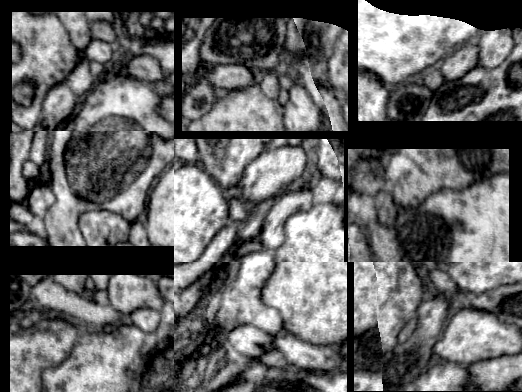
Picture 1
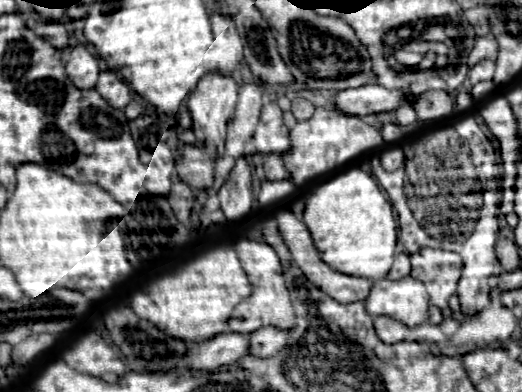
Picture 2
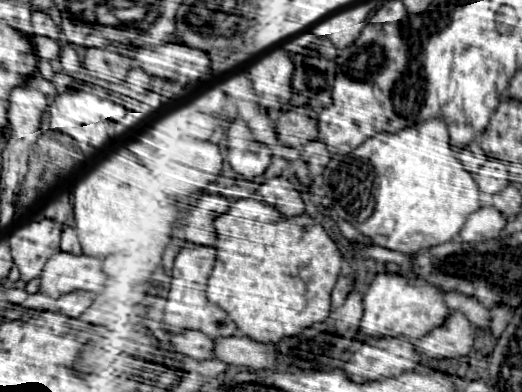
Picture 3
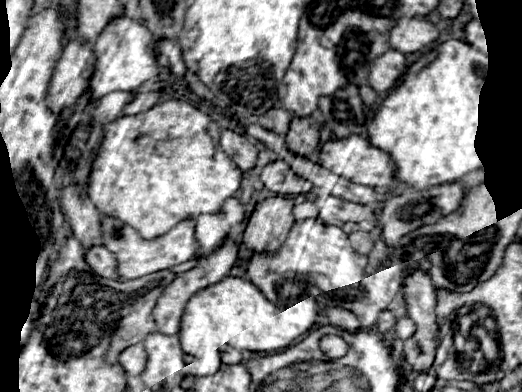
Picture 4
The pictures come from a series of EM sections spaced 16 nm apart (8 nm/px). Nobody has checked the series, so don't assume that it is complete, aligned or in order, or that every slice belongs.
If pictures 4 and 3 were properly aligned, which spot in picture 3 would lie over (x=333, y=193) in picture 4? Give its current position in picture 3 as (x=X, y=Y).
(x=230, y=92)

